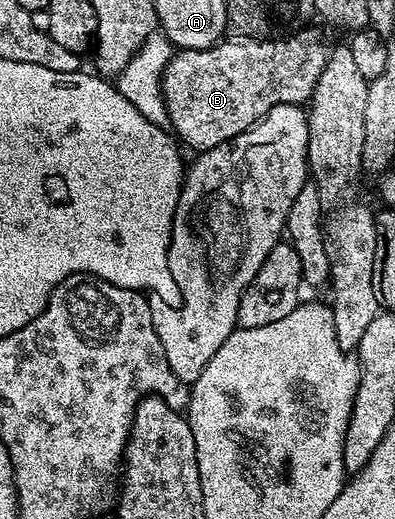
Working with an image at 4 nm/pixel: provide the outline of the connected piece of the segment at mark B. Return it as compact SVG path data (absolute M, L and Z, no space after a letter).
M301 28L283 40L224 40L208 50L177 49L176 55L168 63L163 63L164 78L160 82L164 89L168 122L175 137L185 147L193 146L196 152L213 150L218 144L246 132L278 104L285 102L300 106L307 103L318 84L318 76L322 76L322 68L326 68L330 53L329 47L324 47L323 36L312 29Z

